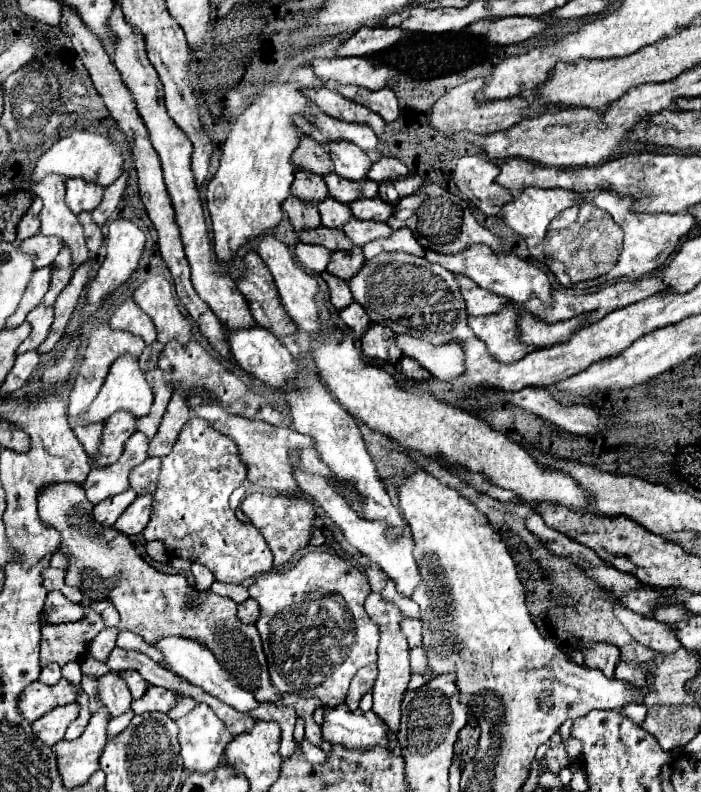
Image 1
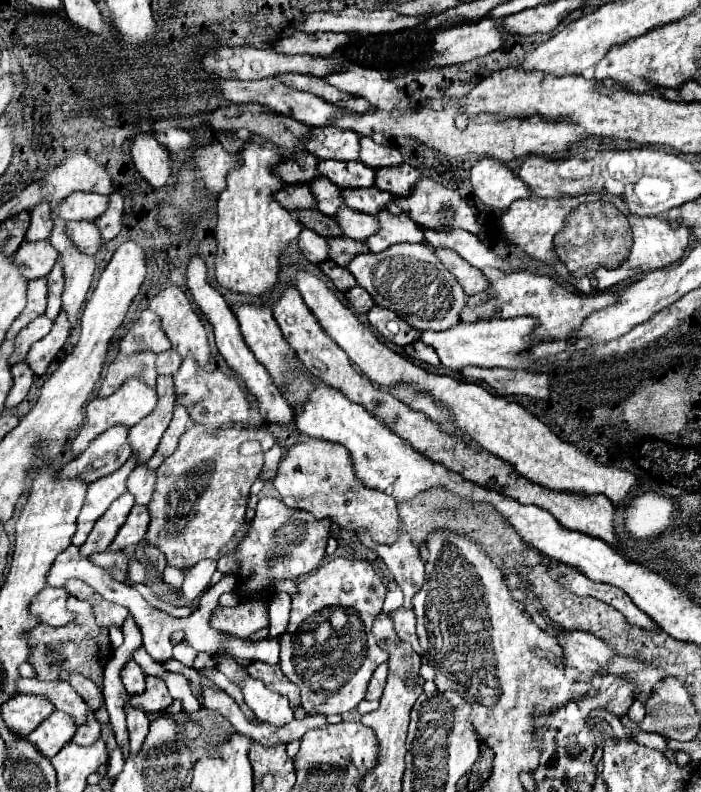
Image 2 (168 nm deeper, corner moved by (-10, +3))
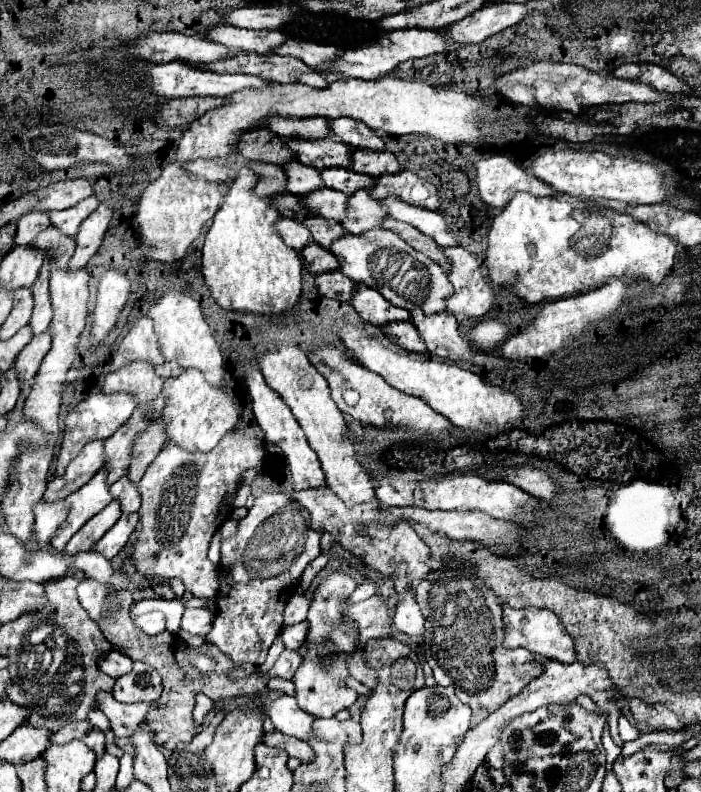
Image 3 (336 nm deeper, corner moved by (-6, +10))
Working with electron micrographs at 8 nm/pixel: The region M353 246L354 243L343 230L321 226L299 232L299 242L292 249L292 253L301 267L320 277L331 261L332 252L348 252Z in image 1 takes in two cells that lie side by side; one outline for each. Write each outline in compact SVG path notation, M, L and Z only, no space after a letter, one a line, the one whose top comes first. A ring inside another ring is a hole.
M321 226L314 230L304 230L299 232L299 242L305 244L320 245L328 248L328 251L351 251L354 243L344 234L344 231L339 228L325 228Z
M298 242L292 249L292 253L301 267L318 277L321 272L326 271L328 262L331 261L331 252L320 245Z

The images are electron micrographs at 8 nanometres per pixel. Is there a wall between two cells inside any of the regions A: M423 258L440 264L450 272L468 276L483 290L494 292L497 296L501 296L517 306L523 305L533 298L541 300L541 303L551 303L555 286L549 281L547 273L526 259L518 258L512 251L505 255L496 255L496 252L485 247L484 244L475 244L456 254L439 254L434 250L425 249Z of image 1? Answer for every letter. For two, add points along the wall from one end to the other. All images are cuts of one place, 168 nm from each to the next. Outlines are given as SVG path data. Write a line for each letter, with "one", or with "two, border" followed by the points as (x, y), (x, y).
A: one

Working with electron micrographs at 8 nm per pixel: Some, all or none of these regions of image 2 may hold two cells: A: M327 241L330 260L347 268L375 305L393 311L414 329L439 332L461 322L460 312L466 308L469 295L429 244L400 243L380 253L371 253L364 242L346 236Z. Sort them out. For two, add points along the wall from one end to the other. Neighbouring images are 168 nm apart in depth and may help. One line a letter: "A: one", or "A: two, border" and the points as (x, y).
A: two, border (368, 252), (358, 254), (347, 265), (347, 268)

